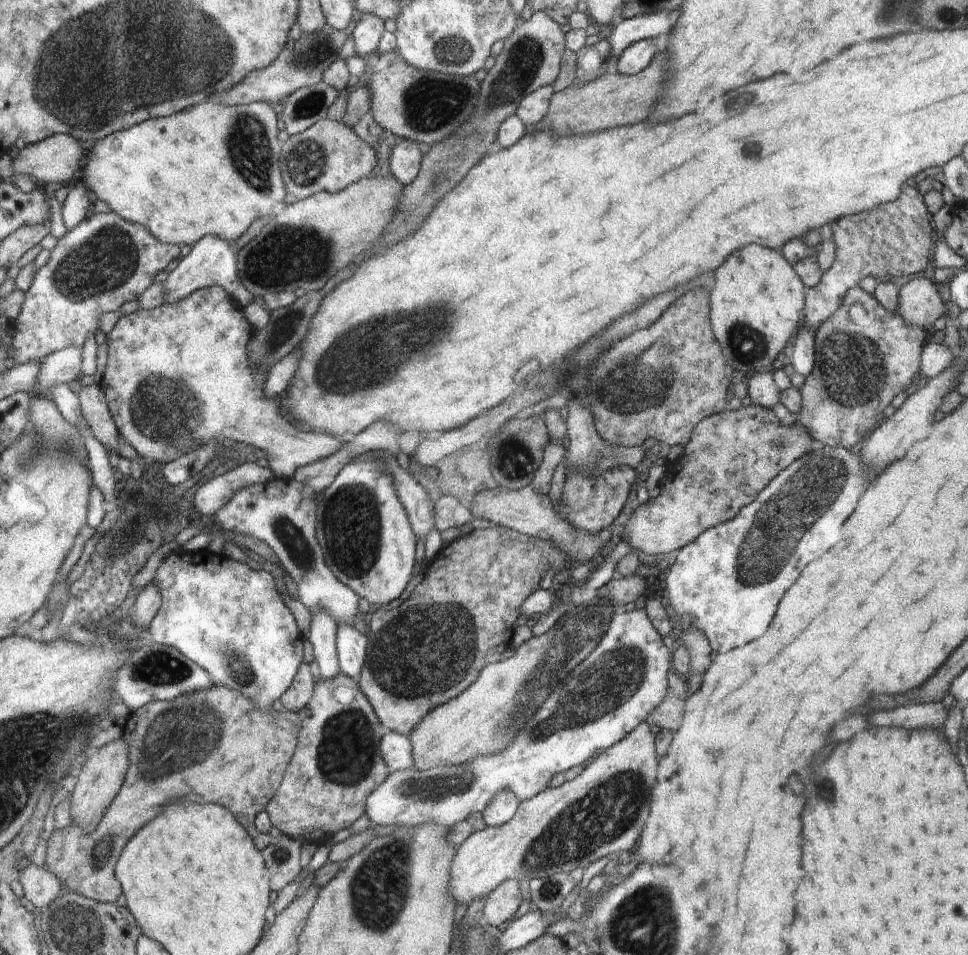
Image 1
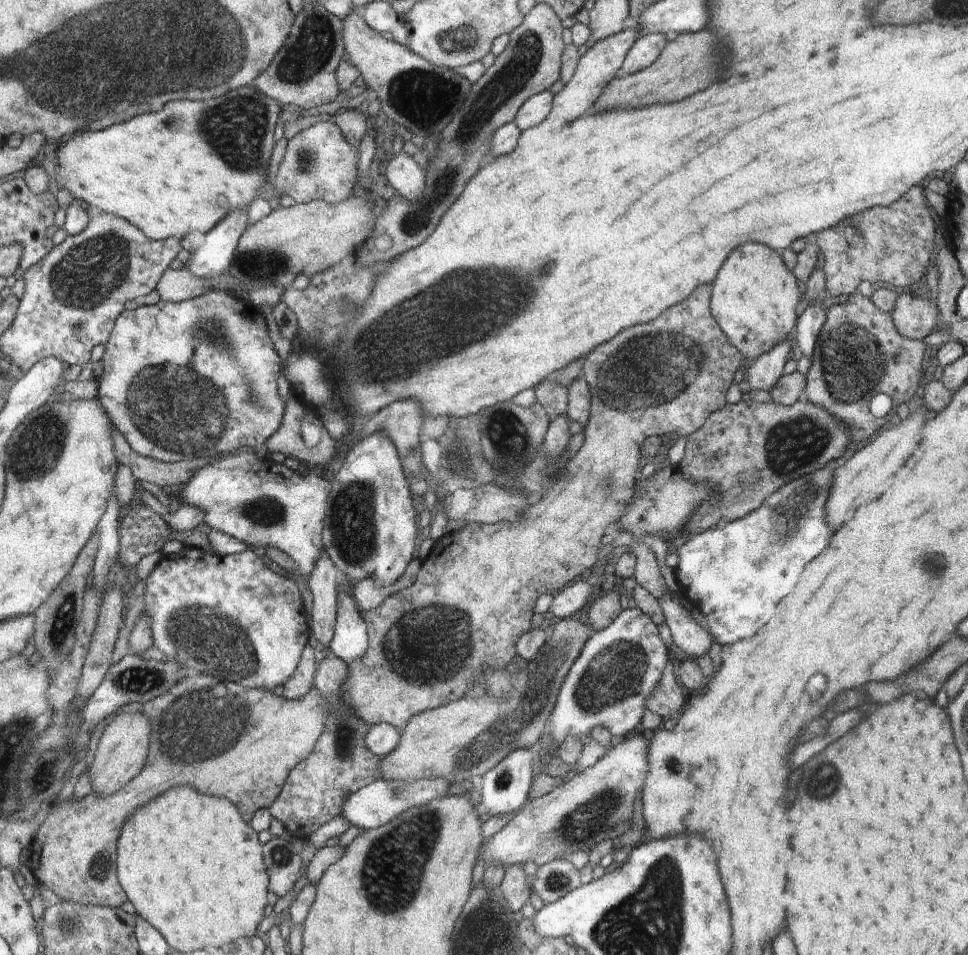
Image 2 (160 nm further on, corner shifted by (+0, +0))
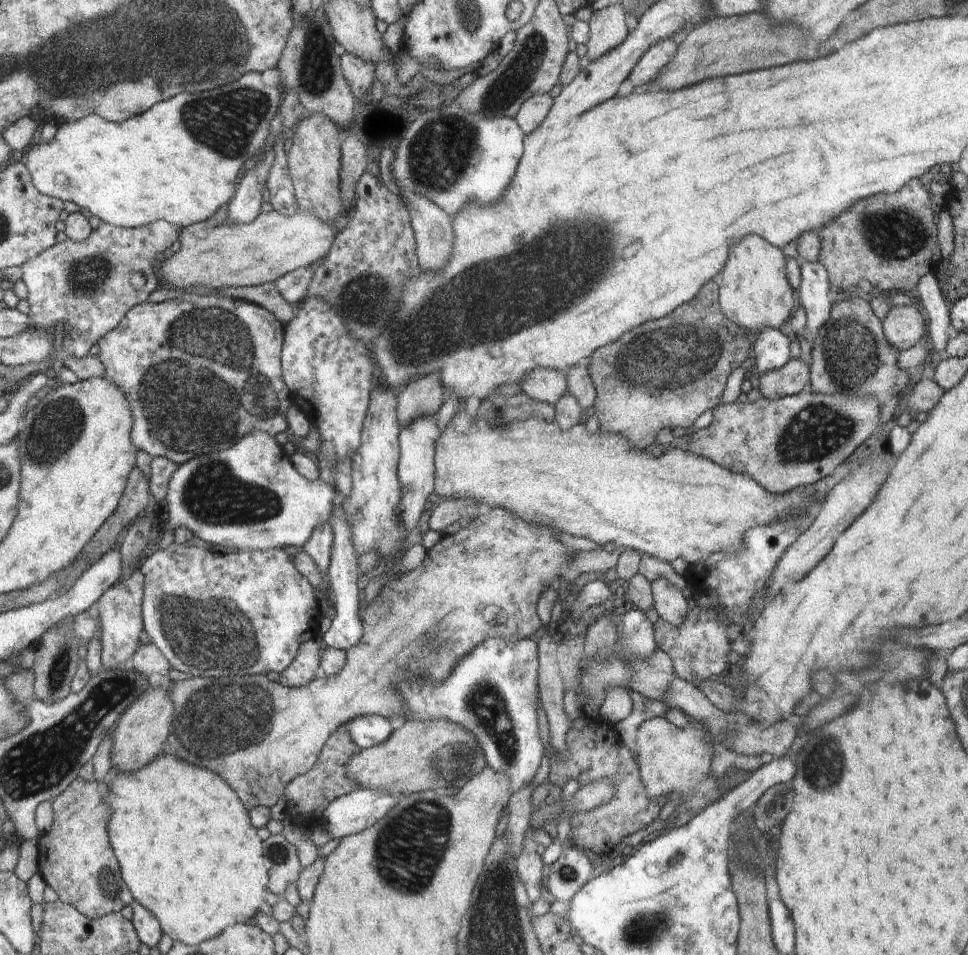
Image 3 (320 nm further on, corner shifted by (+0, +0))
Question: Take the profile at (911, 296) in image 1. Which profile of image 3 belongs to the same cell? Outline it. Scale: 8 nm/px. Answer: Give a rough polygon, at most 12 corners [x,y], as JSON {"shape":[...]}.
{"shape":[[914,305],[892,307],[882,323],[887,339],[900,351],[924,334]]}

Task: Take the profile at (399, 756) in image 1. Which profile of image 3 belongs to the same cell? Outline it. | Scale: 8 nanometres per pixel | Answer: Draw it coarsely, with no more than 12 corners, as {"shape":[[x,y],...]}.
{"shape":[[380,715],[357,716],[344,728],[354,744],[369,749],[396,724]]}

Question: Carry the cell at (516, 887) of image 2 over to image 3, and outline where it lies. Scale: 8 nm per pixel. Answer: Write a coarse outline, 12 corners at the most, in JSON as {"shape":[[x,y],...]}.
{"shape":[[522,850],[515,869],[530,905],[542,896],[547,866],[535,850]]}

